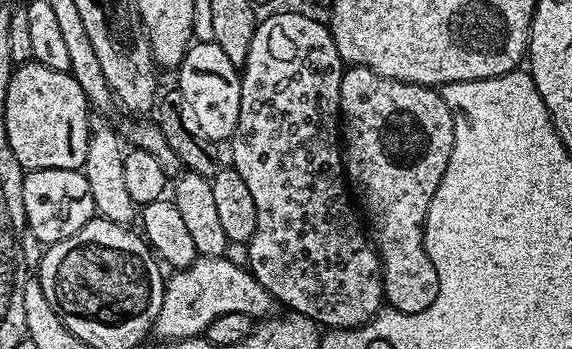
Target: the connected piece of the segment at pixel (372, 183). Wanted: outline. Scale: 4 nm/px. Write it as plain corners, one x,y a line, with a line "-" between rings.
357,66
347,67
343,71
338,110
340,140
344,145
344,171
349,187
357,195
358,192
362,195
361,207
368,221
368,235
376,245
378,259
382,262
382,290
385,303
401,312
424,310
432,306
436,298
438,275
426,253
422,229
426,227
426,215
432,202
432,194
436,194
436,186
440,186
444,178
448,158
454,149
452,114
444,102
441,91
426,88
423,84
409,84
384,78
372,70

